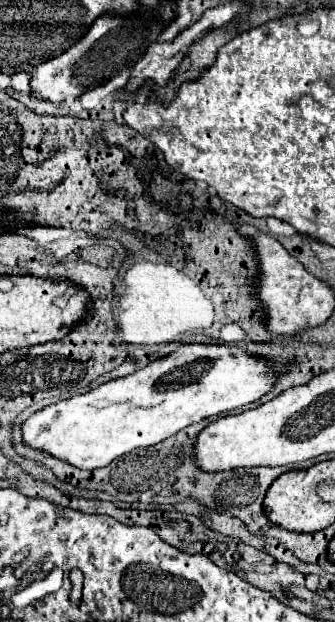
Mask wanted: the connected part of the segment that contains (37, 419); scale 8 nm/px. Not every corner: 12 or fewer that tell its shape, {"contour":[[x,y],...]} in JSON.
{"contour":[[181,345],[43,407],[25,445],[91,471],[255,403],[281,369]]}

